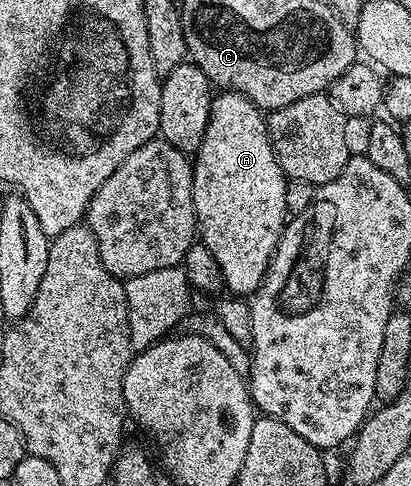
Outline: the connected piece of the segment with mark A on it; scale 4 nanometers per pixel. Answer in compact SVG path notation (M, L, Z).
M223 91L211 102L211 118L205 127L205 139L193 154L193 207L201 244L213 251L221 267L226 292L231 295L253 295L263 282L271 256L289 220L285 193L288 178L277 163L277 155L267 134L267 117L245 95Z

